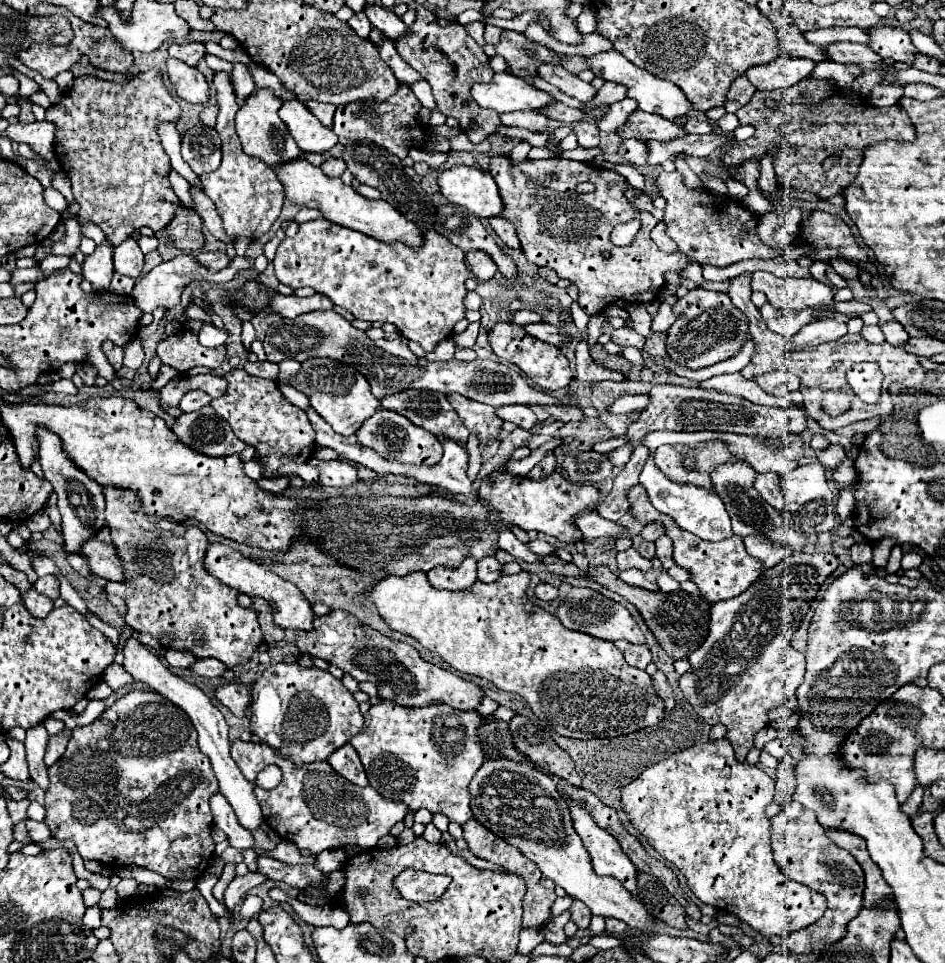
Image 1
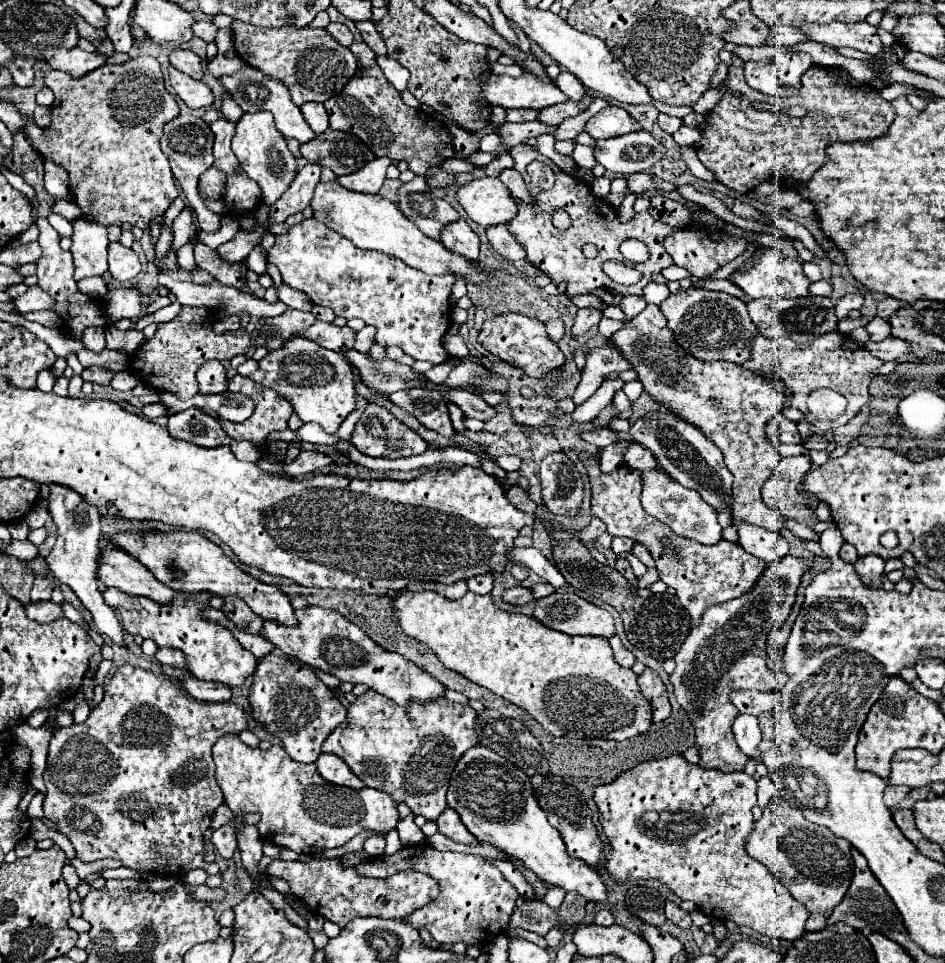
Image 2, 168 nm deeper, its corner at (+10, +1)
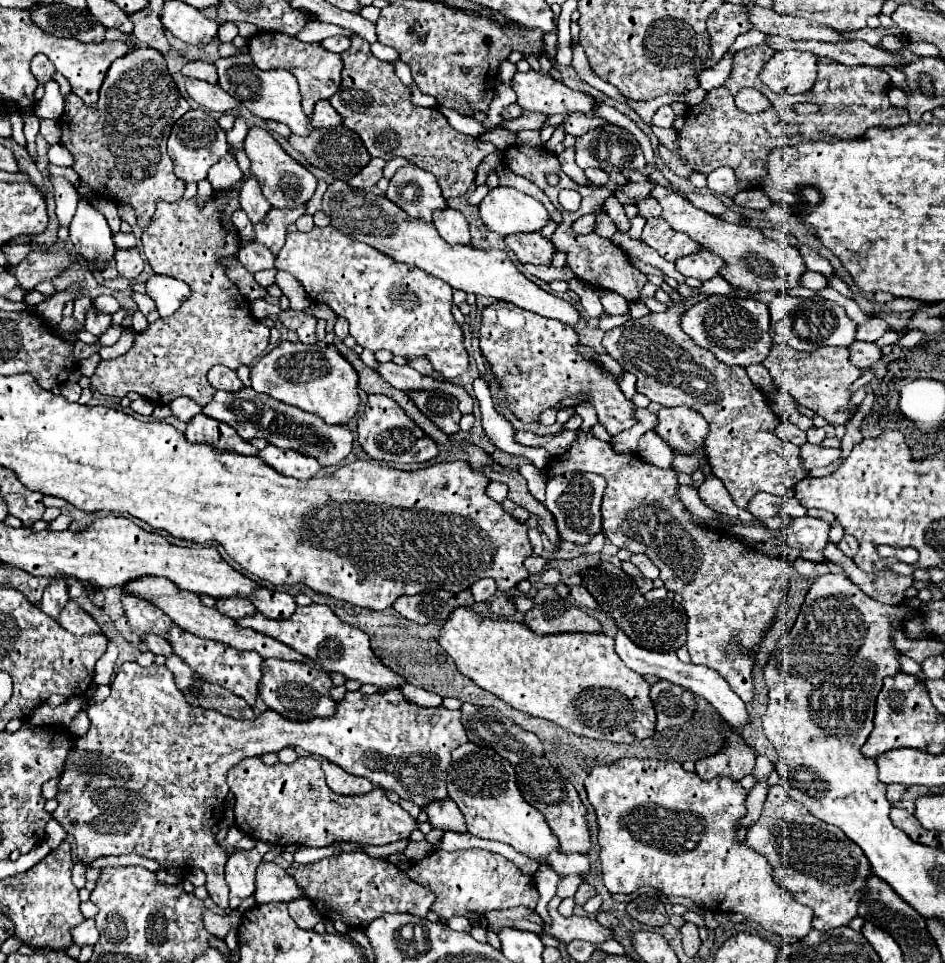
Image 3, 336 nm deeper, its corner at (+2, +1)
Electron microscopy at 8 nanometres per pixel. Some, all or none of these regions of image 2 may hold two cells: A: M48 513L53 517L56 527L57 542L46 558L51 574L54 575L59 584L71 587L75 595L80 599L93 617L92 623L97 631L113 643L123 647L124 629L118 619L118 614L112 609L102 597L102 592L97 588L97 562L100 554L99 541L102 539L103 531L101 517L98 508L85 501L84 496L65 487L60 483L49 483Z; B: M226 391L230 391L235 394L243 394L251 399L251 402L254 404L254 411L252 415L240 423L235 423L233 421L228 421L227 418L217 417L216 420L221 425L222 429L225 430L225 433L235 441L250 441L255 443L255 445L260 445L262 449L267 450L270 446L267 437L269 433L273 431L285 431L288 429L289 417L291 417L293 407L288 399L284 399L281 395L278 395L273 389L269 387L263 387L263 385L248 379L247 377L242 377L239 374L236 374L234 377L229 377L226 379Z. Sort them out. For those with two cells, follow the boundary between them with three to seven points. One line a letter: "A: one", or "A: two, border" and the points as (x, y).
A: one
B: one

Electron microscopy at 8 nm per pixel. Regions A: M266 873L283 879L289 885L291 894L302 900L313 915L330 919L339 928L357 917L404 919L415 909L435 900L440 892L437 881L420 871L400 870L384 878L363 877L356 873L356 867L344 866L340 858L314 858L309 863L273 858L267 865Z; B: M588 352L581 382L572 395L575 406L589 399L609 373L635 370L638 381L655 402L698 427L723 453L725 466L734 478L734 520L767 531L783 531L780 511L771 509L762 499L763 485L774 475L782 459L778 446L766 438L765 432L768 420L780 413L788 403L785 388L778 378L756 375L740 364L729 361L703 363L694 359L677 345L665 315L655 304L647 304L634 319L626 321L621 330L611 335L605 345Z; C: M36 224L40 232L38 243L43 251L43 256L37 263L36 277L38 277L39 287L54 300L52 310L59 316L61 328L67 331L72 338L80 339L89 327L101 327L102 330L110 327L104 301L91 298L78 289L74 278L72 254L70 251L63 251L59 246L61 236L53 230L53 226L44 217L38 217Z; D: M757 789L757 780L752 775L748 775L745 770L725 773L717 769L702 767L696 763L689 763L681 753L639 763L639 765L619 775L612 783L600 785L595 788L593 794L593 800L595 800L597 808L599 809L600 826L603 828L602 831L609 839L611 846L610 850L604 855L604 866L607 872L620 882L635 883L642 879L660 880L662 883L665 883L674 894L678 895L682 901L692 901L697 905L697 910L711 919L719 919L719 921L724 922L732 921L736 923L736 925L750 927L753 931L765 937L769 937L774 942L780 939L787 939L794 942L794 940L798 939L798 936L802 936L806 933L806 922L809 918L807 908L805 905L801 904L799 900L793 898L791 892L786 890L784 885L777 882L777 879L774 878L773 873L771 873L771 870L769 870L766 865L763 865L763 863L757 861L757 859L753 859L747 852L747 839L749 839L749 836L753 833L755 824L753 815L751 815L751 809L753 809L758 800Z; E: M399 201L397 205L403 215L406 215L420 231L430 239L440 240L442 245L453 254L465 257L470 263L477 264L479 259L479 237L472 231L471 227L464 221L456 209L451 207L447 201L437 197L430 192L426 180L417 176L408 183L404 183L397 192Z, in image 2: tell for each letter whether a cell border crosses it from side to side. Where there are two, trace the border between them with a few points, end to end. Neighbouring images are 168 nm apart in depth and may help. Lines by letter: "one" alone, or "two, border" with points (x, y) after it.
A: one
B: two, border (609, 340), (619, 349), (632, 368)
C: one
D: one
E: two, border (461, 219), (446, 225), (441, 232), (440, 240)

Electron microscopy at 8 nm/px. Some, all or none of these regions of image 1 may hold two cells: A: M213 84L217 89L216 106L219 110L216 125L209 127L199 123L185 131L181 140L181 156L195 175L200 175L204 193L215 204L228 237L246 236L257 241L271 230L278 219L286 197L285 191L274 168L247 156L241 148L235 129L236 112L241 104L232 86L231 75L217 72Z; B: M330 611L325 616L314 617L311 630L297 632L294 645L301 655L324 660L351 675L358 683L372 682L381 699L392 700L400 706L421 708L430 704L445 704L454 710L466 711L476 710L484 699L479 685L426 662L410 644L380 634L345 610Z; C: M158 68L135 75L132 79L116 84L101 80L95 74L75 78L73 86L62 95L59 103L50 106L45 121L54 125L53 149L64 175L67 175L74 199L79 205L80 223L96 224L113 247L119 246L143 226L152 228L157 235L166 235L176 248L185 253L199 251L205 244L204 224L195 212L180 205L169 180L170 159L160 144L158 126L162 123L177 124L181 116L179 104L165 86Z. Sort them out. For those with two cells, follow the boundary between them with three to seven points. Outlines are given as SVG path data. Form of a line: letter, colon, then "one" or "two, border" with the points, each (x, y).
A: two, border (214, 127), (221, 140), (220, 164), (212, 171), (200, 175)
B: one
C: two, border (180, 205), (174, 211), (163, 233)

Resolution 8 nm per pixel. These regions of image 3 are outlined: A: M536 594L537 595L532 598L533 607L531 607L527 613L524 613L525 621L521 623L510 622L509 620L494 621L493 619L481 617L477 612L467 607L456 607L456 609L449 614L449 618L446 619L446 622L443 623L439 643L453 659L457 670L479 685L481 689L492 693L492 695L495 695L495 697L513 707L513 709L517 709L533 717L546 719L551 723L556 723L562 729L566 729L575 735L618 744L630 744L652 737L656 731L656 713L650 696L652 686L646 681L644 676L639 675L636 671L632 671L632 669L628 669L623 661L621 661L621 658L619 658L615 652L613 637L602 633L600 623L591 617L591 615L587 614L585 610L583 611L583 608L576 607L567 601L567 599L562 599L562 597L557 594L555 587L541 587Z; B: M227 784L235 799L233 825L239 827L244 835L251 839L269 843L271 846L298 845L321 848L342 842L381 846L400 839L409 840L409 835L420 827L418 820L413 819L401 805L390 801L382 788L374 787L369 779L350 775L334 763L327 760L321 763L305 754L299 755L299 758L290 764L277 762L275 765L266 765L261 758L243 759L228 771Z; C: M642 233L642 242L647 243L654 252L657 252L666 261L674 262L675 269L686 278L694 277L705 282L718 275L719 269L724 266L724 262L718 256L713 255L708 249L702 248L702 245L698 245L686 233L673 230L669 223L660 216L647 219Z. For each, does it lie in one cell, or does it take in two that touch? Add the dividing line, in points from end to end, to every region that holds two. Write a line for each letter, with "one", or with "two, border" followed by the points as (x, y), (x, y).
A: two, border (521, 622), (537, 634), (600, 632)
B: two, border (321, 763), (320, 767), (326, 785), (336, 794), (364, 794), (374, 788)
C: two, border (701, 248), (695, 253), (687, 254), (673, 261)

